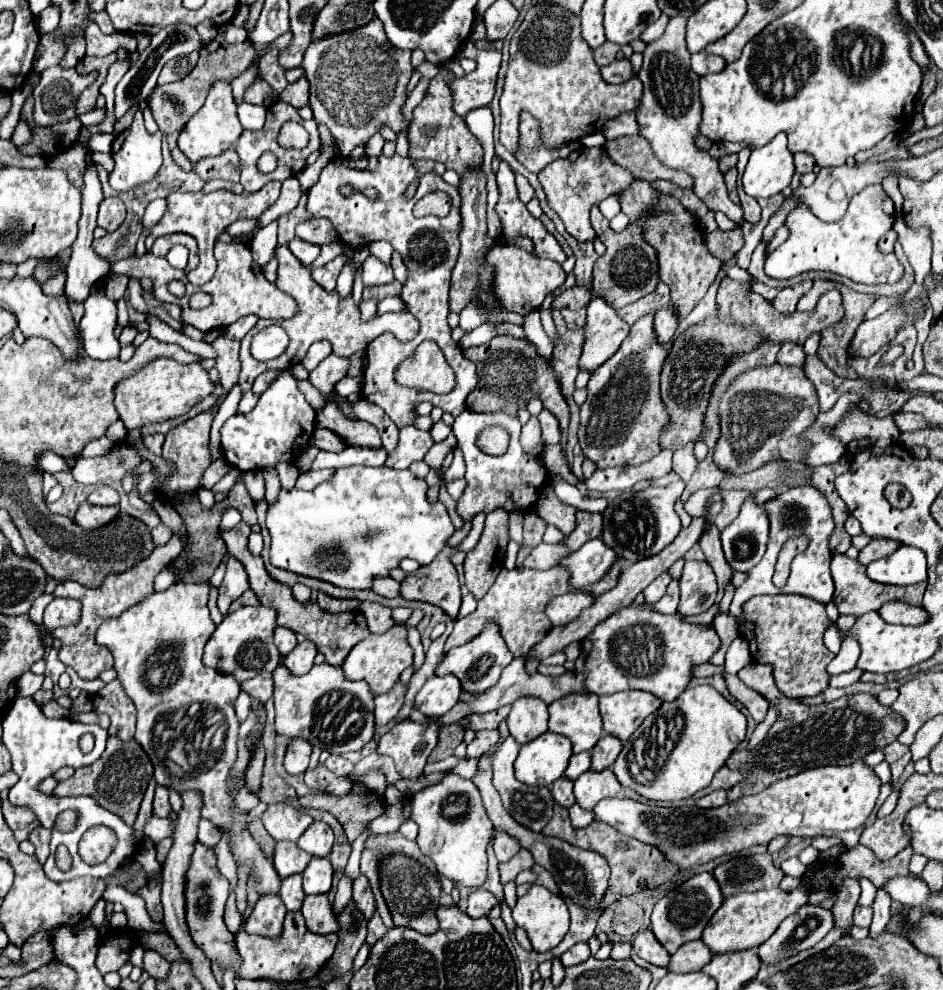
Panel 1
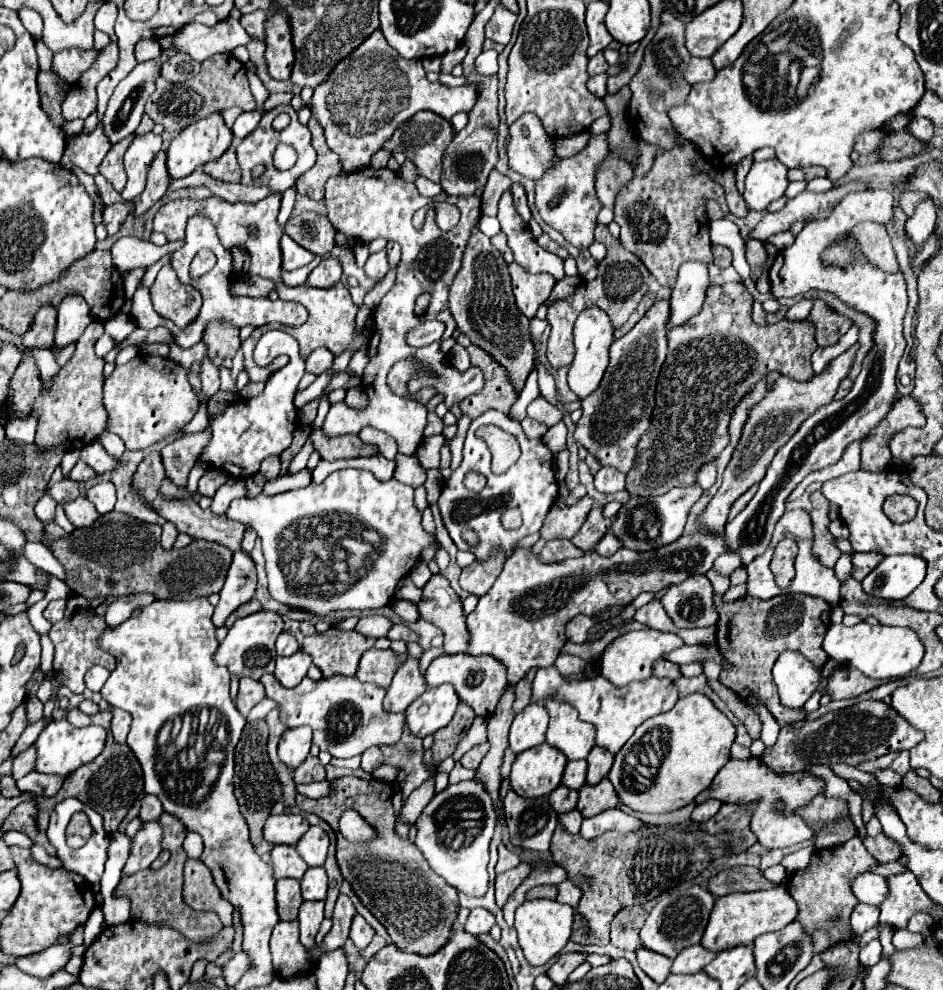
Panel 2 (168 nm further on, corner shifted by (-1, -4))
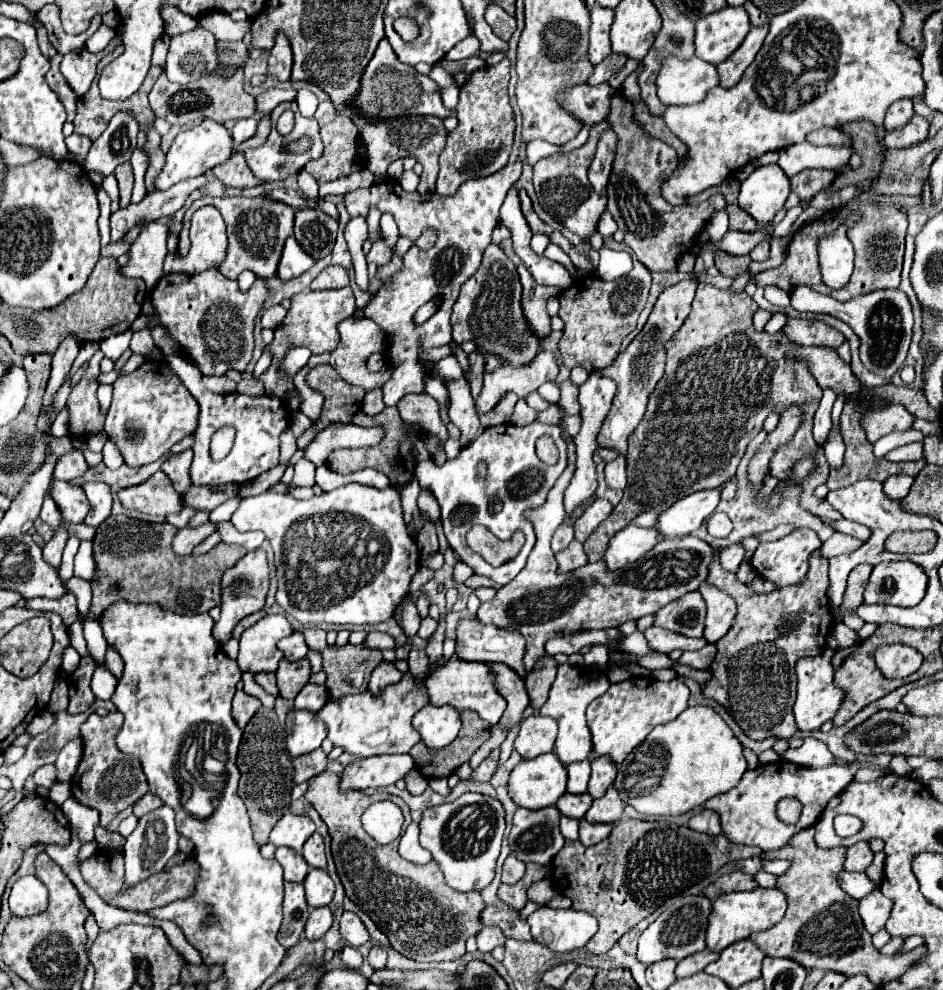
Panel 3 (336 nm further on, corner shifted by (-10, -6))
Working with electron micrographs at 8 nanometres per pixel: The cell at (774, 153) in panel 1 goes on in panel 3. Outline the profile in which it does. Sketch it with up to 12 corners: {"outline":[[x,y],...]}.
{"outline":[[779,165],[757,167],[739,205],[759,223],[771,221],[791,193]]}

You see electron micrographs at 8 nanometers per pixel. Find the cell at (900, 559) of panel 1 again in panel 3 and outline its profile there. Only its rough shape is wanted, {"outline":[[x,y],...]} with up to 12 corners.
{"outline":[[911,561],[873,567],[863,601],[913,607],[927,575]]}

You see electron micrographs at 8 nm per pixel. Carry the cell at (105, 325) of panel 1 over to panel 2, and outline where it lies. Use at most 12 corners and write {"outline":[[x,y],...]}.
{"outline":[[108,333],[96,341],[96,355],[104,357],[114,349],[114,341]]}

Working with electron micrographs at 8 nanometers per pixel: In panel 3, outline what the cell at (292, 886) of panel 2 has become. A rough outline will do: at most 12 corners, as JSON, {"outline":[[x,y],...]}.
{"outline":[[285,883],[279,943],[293,947],[311,907],[301,883]]}

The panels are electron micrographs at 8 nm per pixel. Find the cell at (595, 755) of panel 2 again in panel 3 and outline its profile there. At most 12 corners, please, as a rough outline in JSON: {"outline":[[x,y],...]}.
{"outline":[[609,755],[591,761],[591,797],[603,797],[617,769]]}

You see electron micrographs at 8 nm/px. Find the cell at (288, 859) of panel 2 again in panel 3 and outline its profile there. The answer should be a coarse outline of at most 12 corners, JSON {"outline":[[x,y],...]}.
{"outline":[[279,847],[275,859],[285,869],[285,881],[301,883],[309,873],[303,855]]}

